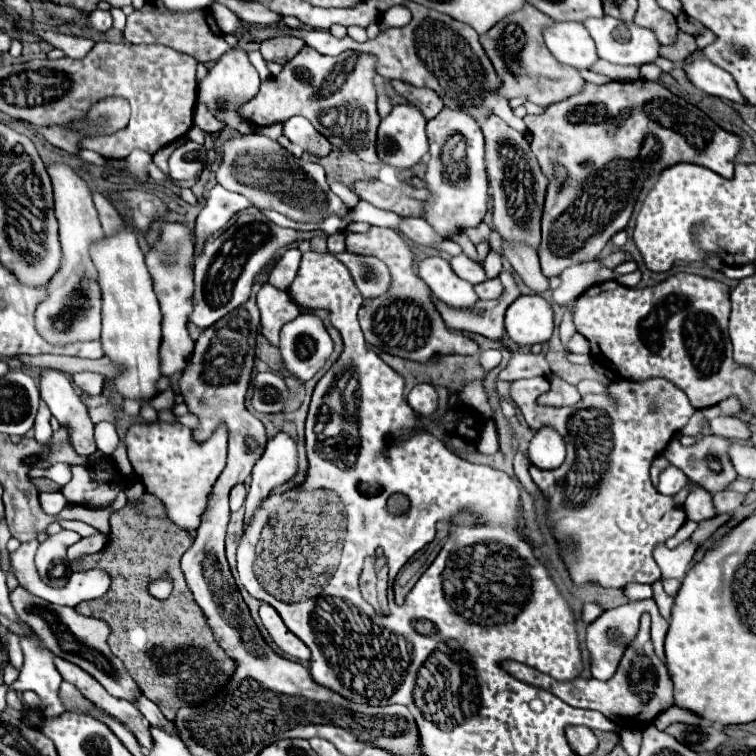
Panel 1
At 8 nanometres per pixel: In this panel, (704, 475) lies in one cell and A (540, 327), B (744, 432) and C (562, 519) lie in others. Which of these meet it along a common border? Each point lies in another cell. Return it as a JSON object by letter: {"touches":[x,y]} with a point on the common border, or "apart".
{"A":"apart","B":{"touches":[722,436]},"C":{"touches":[667,443]}}

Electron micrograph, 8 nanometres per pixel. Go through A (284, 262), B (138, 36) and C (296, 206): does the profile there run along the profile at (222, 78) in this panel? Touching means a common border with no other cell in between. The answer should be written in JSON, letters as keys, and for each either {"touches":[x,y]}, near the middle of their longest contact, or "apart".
{"A":"apart","B":{"touches":[219,57]},"C":{"touches":[246,133]}}

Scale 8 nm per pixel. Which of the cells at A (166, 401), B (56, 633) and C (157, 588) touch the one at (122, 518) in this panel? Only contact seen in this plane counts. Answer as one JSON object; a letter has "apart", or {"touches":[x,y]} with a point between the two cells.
{"A":"apart","B":{"touches":[108,646]},"C":{"touches":[156,578]}}

